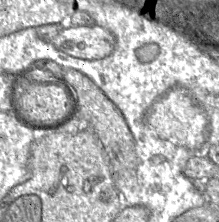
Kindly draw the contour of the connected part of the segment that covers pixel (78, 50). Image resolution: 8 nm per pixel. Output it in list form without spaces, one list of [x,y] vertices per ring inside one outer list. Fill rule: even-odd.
[[[97,24],[92,26],[64,25],[52,43],[70,56],[85,60],[99,60],[114,51],[116,38],[109,30]]]

